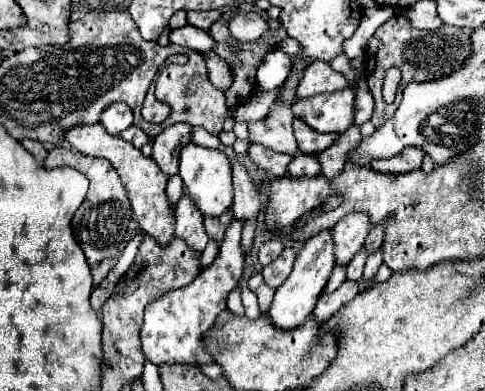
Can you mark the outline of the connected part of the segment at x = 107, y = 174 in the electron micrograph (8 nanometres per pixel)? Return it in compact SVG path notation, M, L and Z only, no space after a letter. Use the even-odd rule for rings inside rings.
M55 147L49 151L45 163L47 169L53 169L57 165L69 165L77 171L81 171L83 175L87 175L87 179L91 181L89 185L89 193L85 197L85 201L81 203L81 207L75 211L71 227L73 227L73 235L77 239L77 243L81 245L87 263L93 267L99 261L107 259L107 257L115 257L119 243L125 237L127 225L131 221L131 205L125 193L123 183L117 177L117 171L113 169L113 165L105 159L95 159L95 157L87 157L75 149L67 149L67 147Z

